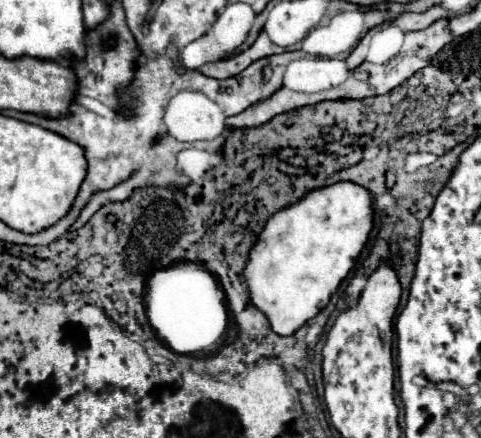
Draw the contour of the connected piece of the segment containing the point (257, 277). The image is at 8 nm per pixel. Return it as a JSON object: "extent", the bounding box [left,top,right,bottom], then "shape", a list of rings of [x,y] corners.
{"extent":[244,182,372,336],"shape":[[[334,182],[330,186],[314,188],[296,204],[290,204],[270,216],[256,244],[248,252],[244,278],[248,284],[252,304],[266,314],[276,334],[280,336],[294,334],[300,326],[304,326],[328,304],[338,284],[348,276],[350,260],[354,262],[362,252],[370,230],[372,230],[372,198],[366,188],[354,182]]]}

